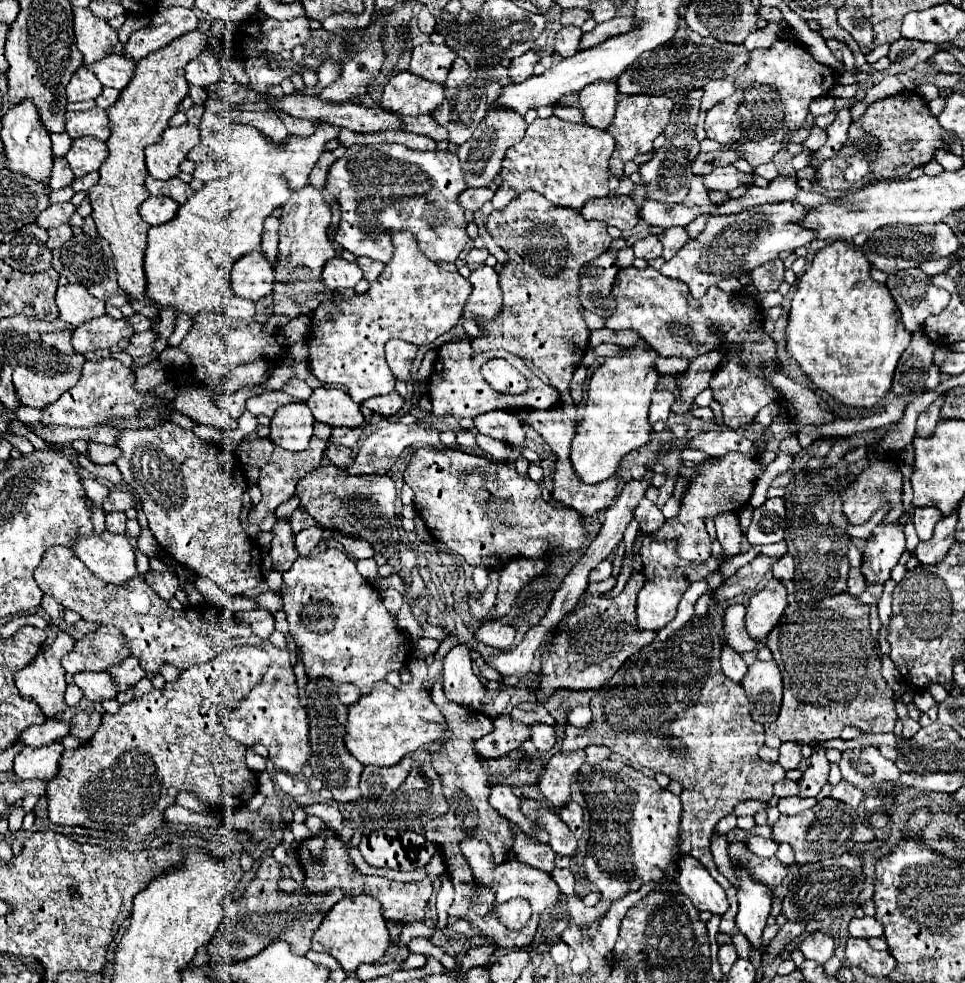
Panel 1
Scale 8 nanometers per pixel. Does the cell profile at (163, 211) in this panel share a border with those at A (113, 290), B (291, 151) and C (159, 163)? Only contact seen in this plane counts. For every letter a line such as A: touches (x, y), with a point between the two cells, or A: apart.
A: apart
B: touches (168, 220)
C: apart

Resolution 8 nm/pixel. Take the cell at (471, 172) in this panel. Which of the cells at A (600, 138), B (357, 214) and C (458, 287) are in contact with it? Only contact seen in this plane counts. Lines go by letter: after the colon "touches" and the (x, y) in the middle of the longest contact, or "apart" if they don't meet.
A: touches (509, 147)
B: touches (462, 169)
C: apart

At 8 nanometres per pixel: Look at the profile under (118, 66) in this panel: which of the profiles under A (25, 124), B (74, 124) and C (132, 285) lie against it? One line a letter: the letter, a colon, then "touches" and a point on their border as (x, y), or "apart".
A: apart
B: apart
C: touches (133, 77)

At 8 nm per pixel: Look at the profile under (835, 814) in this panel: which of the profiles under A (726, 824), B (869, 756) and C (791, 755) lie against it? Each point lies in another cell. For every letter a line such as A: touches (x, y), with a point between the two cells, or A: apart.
A: apart
B: apart
C: apart

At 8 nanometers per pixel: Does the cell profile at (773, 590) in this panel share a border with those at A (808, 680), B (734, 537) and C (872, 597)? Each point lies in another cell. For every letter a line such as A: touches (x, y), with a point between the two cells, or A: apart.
A: touches (767, 635)
B: apart
C: apart

